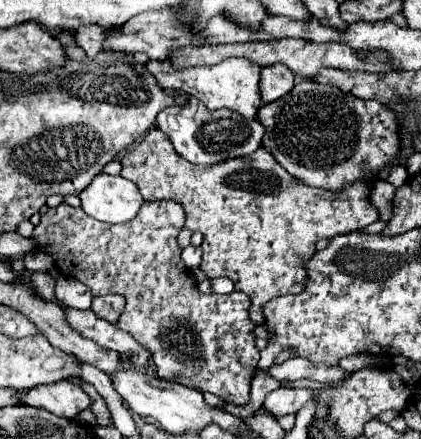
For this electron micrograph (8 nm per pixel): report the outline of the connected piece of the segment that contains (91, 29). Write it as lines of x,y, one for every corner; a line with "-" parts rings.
82,25
80,29
74,31
74,41
80,49
86,51
88,57
94,57
100,49
102,43
108,37
110,29
118,29
118,27
102,27
102,25

